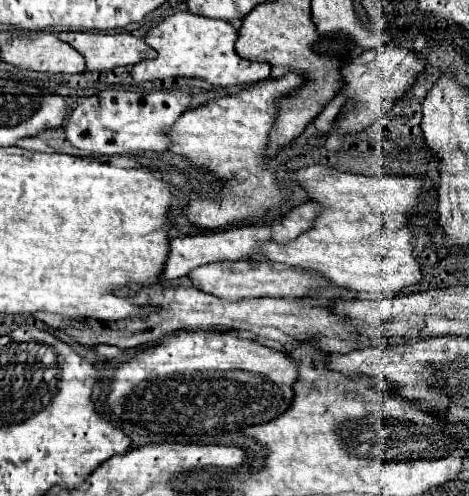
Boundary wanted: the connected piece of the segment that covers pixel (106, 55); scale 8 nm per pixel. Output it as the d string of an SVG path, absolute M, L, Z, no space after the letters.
M60 32L60 40L74 46L86 58L86 70L112 70L116 66L138 64L146 58L156 58L154 50L134 34L100 34L100 32Z

